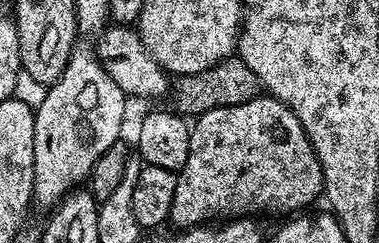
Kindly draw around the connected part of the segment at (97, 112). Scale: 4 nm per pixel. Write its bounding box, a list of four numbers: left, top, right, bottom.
[33,43,125,207]

